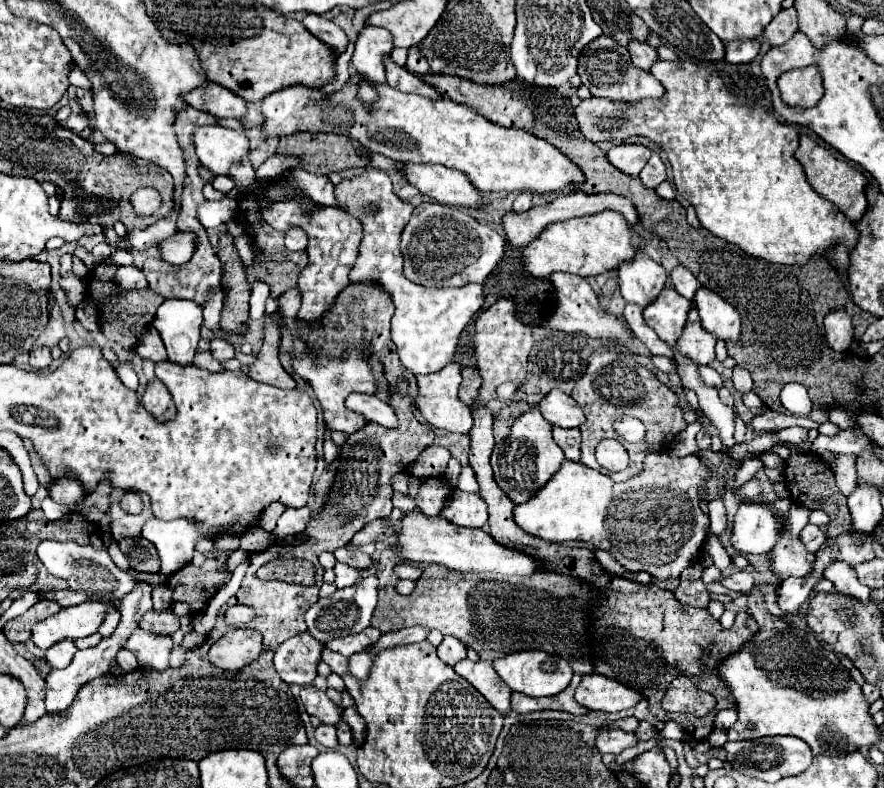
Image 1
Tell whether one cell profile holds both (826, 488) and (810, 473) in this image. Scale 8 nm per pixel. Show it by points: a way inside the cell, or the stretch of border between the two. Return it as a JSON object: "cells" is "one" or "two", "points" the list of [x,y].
{"cells":"one","points":[[815,482]]}

